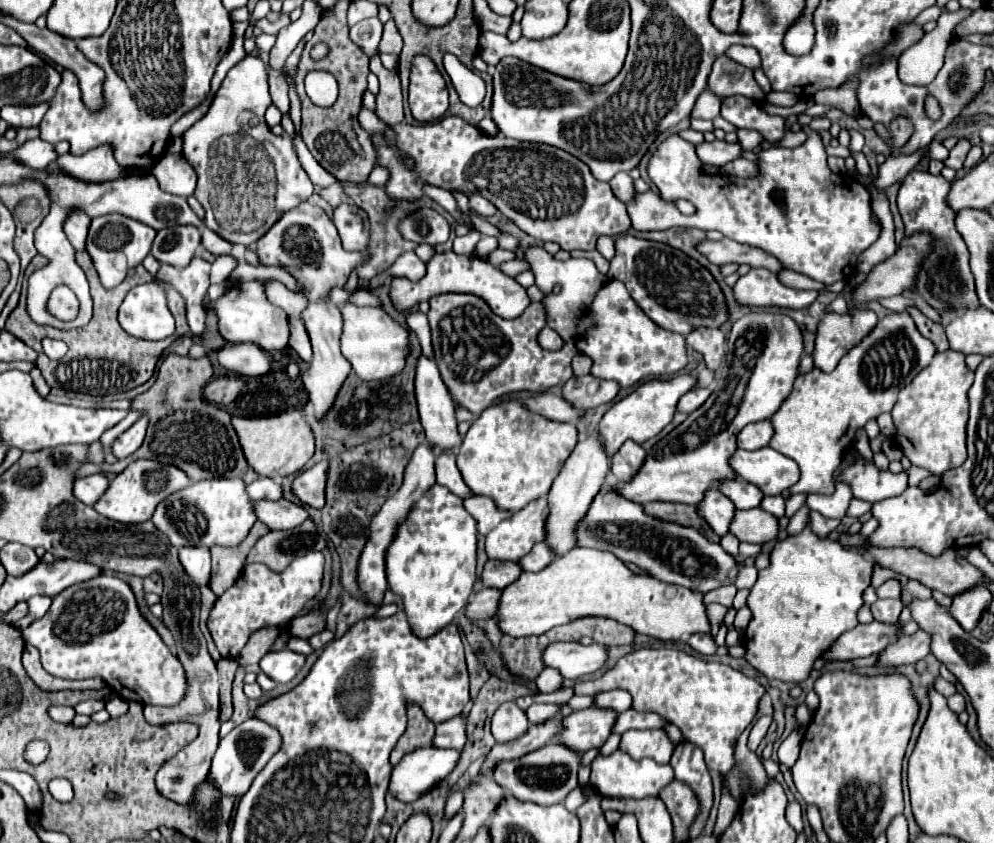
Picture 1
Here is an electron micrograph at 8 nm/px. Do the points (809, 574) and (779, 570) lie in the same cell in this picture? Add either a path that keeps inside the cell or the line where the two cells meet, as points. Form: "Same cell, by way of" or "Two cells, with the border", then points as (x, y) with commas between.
Same cell, by way of (794, 570)

